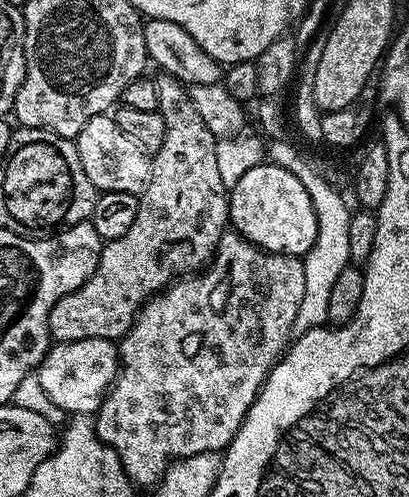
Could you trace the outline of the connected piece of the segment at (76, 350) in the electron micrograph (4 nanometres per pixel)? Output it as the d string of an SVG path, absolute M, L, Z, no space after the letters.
M100 337L55 343L49 347L36 373L42 388L58 408L69 415L95 415L119 374L119 347L115 341Z

